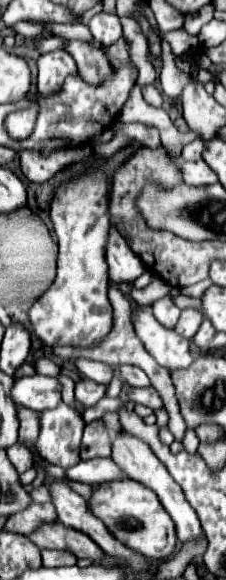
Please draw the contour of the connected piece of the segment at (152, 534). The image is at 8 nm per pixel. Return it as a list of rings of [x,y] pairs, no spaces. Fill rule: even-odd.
[[[116,479],[94,487],[92,497],[88,499],[88,507],[92,507],[92,515],[100,517],[100,521],[124,543],[132,547],[132,551],[142,553],[148,559],[168,559],[176,549],[176,531],[170,515],[158,501],[158,497],[142,483],[130,479]]]

